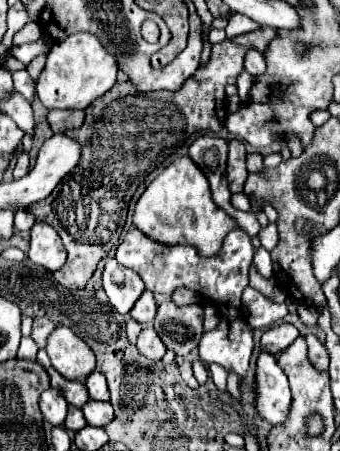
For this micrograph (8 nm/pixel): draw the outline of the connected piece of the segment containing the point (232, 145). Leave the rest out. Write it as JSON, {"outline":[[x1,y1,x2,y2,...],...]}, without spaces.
{"outline":[[233,139,229,141,229,161,227,161,227,181,231,193,241,193,243,191,246,171,247,151,243,141]]}

